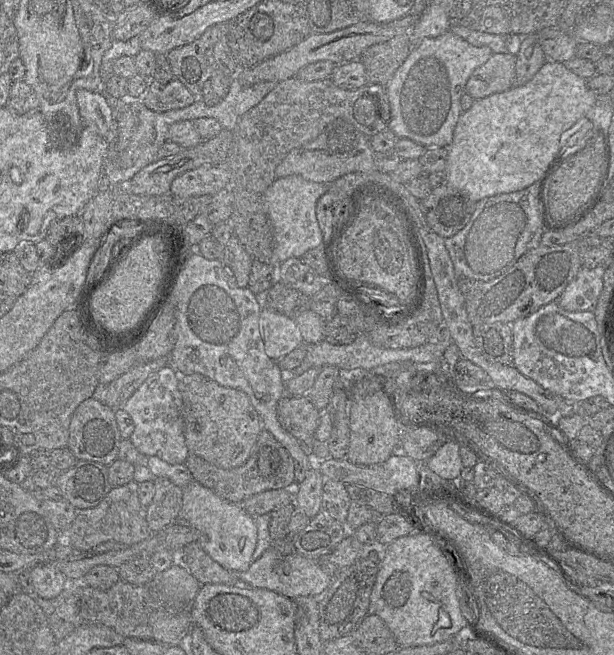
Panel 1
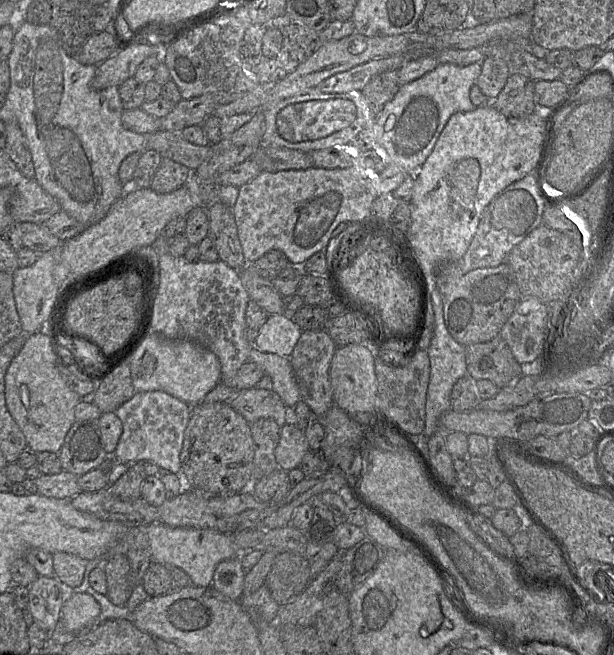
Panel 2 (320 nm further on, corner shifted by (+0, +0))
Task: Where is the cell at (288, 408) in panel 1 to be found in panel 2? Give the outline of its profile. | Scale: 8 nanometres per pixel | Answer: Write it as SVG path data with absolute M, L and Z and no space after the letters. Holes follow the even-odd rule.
M258 387L242 389L227 403L249 423L261 418L274 420L280 427L285 422L287 406L273 391Z

